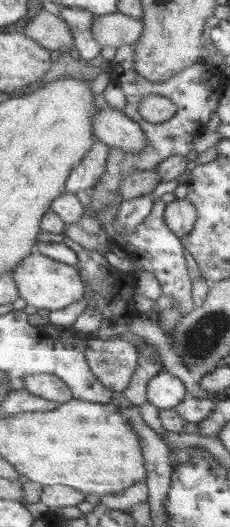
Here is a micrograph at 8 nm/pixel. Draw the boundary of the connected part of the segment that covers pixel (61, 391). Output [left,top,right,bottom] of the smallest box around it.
[24,374,74,404]

